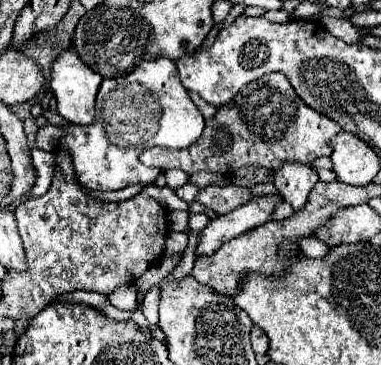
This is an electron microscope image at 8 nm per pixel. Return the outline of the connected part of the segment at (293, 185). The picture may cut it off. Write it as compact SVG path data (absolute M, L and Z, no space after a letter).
M285 161L279 171L273 175L275 189L281 193L281 197L291 203L291 207L297 211L301 205L305 205L309 191L319 181L313 165L305 165L299 161Z

